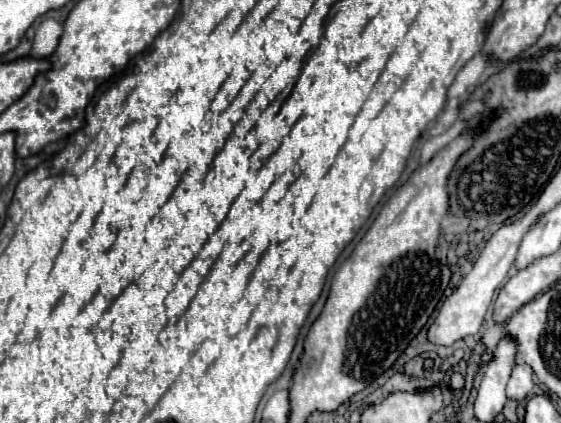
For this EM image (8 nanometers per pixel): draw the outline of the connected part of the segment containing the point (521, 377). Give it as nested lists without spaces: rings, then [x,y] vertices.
[[[514,365],[510,381],[508,381],[508,399],[514,401],[524,401],[534,387],[534,379],[532,379],[532,369],[528,365]]]

